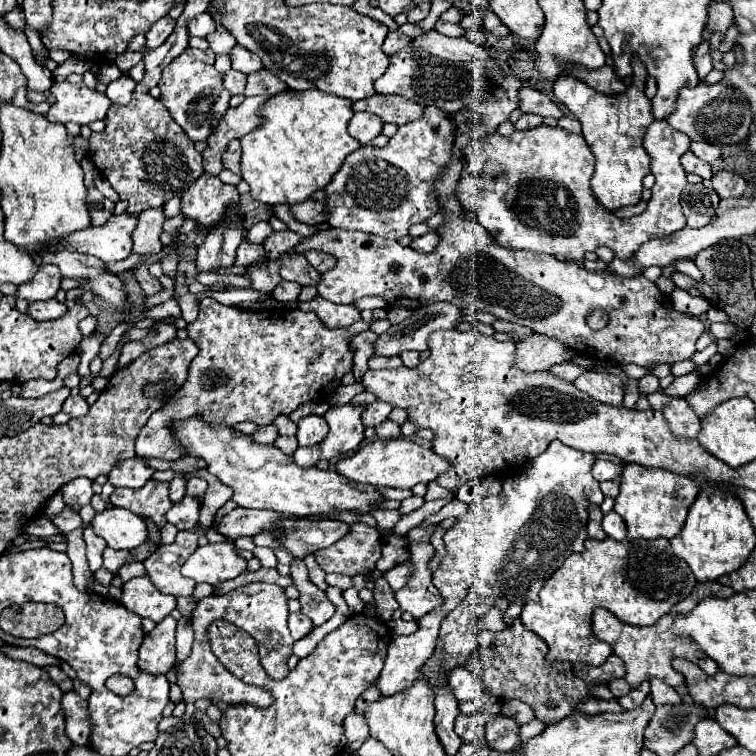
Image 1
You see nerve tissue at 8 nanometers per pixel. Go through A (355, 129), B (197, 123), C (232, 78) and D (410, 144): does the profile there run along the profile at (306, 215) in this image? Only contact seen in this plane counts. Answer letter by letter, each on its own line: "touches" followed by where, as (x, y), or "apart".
A: apart
B: apart
C: apart
D: touches (328, 211)

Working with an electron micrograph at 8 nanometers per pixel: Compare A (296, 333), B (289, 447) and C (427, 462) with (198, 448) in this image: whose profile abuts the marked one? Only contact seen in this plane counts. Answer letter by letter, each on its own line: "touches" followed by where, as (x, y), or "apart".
A: touches (186, 418)
B: touches (282, 450)
C: touches (354, 480)

